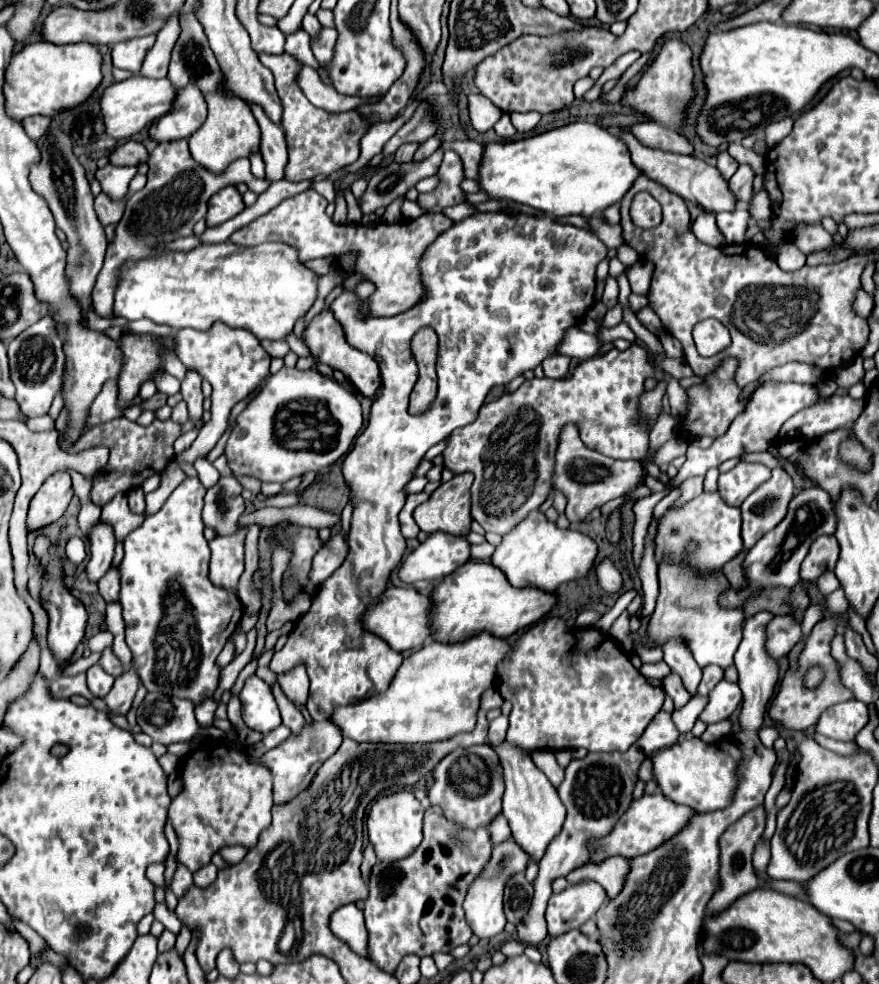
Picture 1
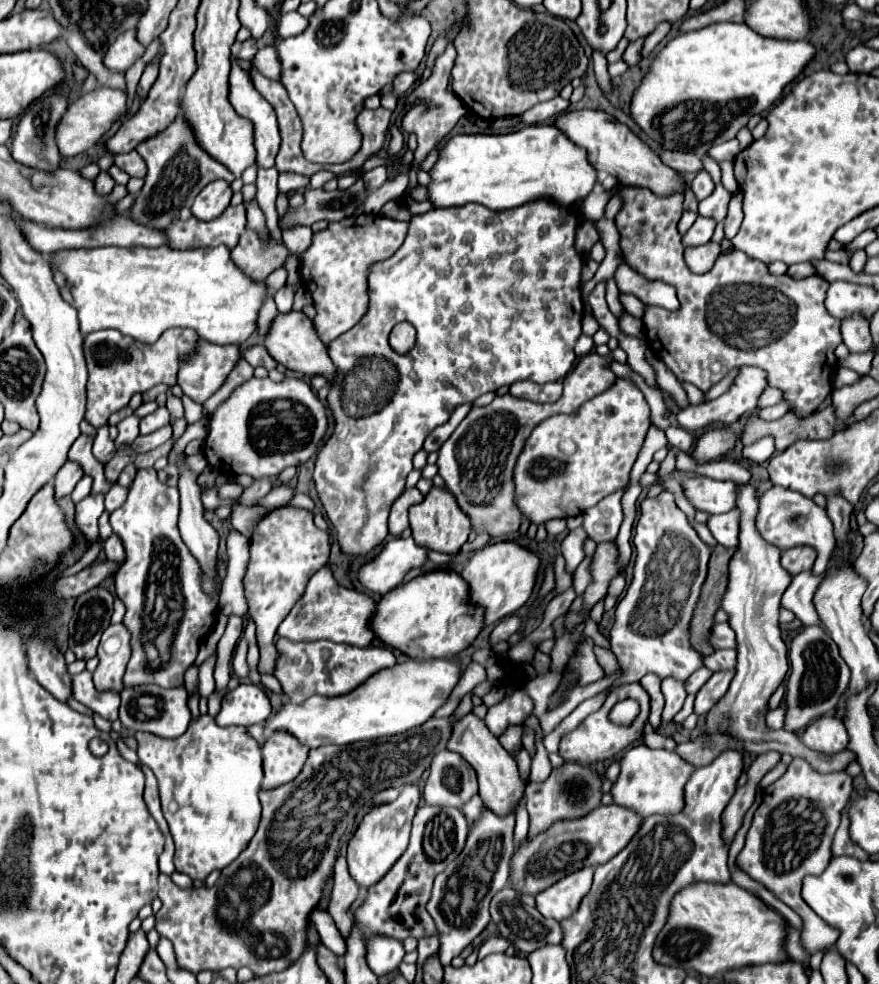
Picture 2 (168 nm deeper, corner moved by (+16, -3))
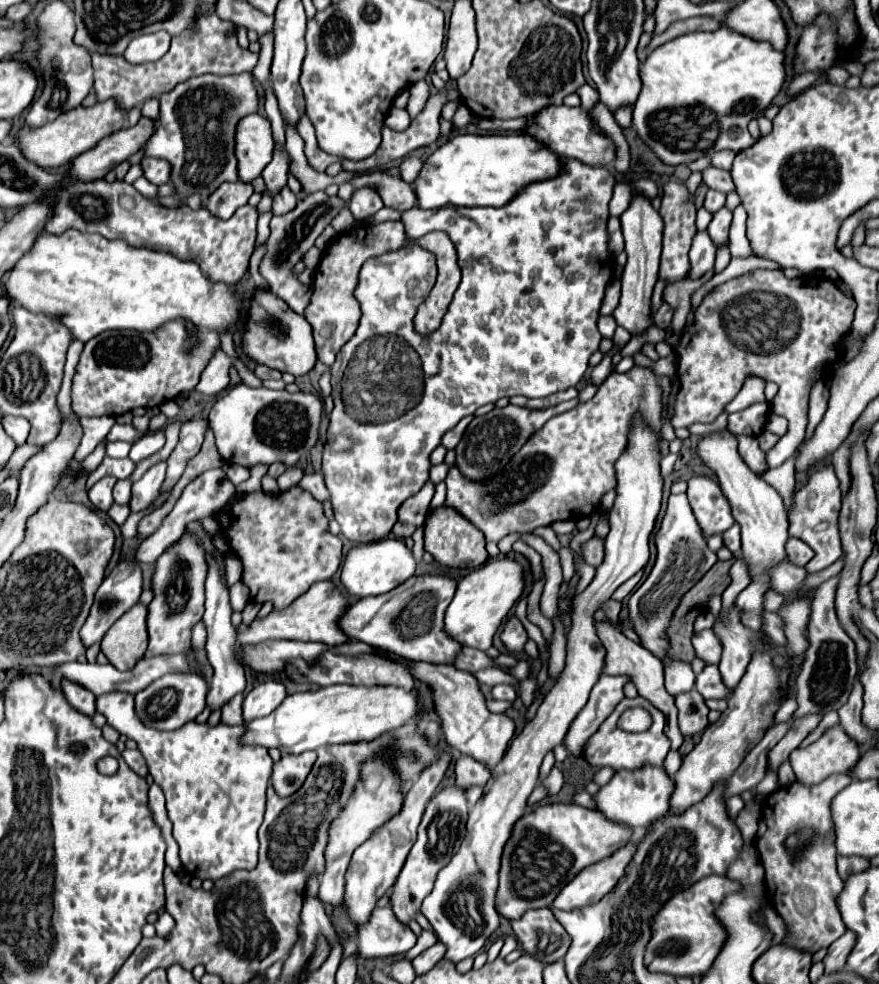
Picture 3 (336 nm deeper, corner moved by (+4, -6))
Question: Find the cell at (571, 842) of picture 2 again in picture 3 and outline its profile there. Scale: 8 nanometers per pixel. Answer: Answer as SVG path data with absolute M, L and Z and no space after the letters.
M540 805L534 811L526 813L512 831L510 841L504 847L502 853L502 869L500 869L500 887L498 887L498 897L496 897L496 909L500 915L504 915L506 919L518 919L524 911L528 909L540 909L540 907L548 907L554 897L562 891L562 887L566 883L570 883L574 879L576 873L580 873L584 867L614 855L620 847L624 847L624 843L628 843L628 839L632 837L632 827L622 827L612 823L610 819L606 819L606 815L602 815L600 811L592 811L580 805Z

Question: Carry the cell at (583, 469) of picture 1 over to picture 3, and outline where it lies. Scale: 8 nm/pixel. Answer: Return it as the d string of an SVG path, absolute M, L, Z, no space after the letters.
M634 365L626 373L612 373L598 389L598 393L578 407L556 415L550 419L540 431L536 431L528 443L514 455L514 459L504 467L500 475L496 475L488 483L474 483L460 475L456 467L450 467L444 483L448 487L446 505L454 507L460 515L464 515L468 521L472 521L486 537L486 541L498 543L502 537L510 533L530 533L532 529L540 525L552 525L554 521L578 521L582 517L590 517L598 507L604 493L616 487L616 471L614 463L616 457L620 457L628 447L628 435L632 429L632 419L640 415L642 421L658 435L658 451L660 457L666 457L668 453L668 441L664 439L660 427L662 427L662 387L648 367Z

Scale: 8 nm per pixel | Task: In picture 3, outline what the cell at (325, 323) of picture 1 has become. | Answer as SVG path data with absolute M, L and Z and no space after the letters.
M258 291L250 301L250 317L244 333L244 351L254 361L282 373L288 371L296 377L308 375L318 361L312 339L312 325L302 315L290 311L290 307L280 303L280 299L270 291Z

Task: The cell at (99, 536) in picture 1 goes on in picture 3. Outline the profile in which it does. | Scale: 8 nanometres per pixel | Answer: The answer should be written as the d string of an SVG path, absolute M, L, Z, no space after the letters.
M104 477L104 479L100 479L90 491L88 491L88 497L90 497L90 501L92 501L92 505L96 507L96 509L100 509L100 511L108 511L110 507L112 507L112 503L114 503L114 499L112 499L112 489L114 489L114 485L116 485L116 477Z

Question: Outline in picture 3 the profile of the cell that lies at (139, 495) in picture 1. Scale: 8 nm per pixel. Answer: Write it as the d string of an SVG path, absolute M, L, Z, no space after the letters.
M128 479L124 481L118 481L116 487L114 487L114 503L118 505L128 505L130 503L130 497L132 497L132 483Z

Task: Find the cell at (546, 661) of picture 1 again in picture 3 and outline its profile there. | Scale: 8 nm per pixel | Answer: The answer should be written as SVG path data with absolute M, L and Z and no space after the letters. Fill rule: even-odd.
M636 697L636 699L622 699L622 703L616 705L616 711L612 711L612 715L600 725L600 731L596 731L596 735L592 735L592 739L588 739L588 751L584 751L584 759L594 765L594 767L612 767L616 771L620 769L638 769L642 765L660 765L664 763L666 755L670 753L670 743L668 737L664 735L664 725L666 725L666 717L662 711L658 711L656 707L648 707L648 701L644 697ZM628 707L644 707L652 713L654 723L648 731L644 733L626 733L620 731L616 727L618 717L624 713L624 709Z

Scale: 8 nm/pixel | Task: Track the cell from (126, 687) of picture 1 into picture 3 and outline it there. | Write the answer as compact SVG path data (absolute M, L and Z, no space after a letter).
M136 603L112 625L112 629L102 639L102 653L118 671L132 669L136 659L146 653L146 613L146 605Z

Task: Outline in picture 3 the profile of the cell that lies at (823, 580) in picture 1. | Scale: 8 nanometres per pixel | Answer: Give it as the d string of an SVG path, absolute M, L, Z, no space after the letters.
M832 465L810 475L808 483L800 487L798 491L794 491L792 495L792 505L788 507L788 523L790 523L788 531L790 531L790 537L802 539L816 551L816 557L808 565L810 571L822 571L830 567L834 561L838 561L842 555L842 543L838 533L840 503L842 503L842 495L840 495L838 479Z

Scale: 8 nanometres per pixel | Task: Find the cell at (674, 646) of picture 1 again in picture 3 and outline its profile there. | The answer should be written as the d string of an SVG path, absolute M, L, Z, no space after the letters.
M692 689L690 693L676 695L676 707L682 735L694 735L708 727L708 707L698 691Z

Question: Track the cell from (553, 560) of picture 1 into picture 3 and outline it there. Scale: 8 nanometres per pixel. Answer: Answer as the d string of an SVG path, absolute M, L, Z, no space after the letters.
M492 559L482 567L472 569L460 583L452 603L446 609L446 631L458 643L488 651L492 639L500 629L502 621L508 617L510 609L524 595L524 569L514 559Z

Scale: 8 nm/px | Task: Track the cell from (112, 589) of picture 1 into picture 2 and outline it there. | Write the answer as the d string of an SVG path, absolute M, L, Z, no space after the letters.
M112 534L112 536L104 542L104 550L106 550L106 558L108 558L108 560L118 560L118 562L122 562L122 558L126 556L126 554L124 554L124 544L122 544L120 536L116 536L116 534Z

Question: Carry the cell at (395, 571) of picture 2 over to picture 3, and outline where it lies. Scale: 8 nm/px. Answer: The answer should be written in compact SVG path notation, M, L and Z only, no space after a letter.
M394 537L350 549L342 567L344 589L356 597L384 595L414 575L416 575L416 559L412 555L412 549L408 549L402 539L394 539Z

